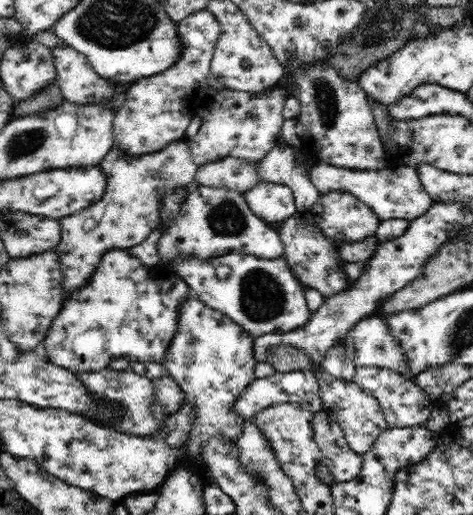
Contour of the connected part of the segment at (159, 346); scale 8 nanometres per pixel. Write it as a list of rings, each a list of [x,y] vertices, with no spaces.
[[[121,249],[107,251],[88,284],[77,290],[69,300],[65,300],[58,317],[53,319],[40,344],[47,352],[50,363],[76,374],[102,371],[119,357],[127,358],[130,363],[152,361],[153,364],[165,365],[165,353],[168,353],[169,345],[172,345],[173,337],[176,337],[182,306],[194,296],[189,284],[172,269],[162,266],[146,267],[141,261],[131,257],[129,252]]]

